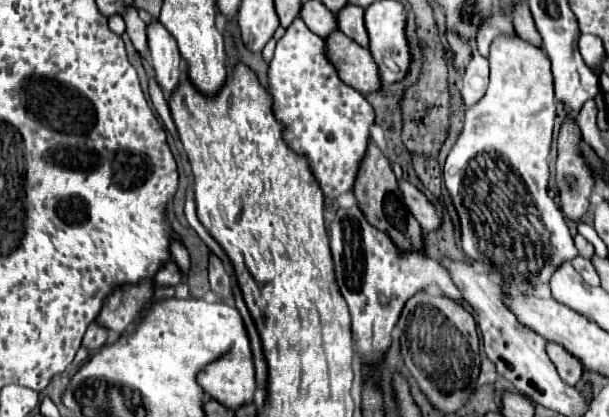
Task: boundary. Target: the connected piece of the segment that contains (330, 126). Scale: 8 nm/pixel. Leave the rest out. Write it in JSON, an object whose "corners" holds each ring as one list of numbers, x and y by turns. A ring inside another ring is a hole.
{"corners":[[294,19,292,25,286,29,286,35,276,43,276,53,268,67,268,89,266,91,272,97,274,117,284,125,282,137,286,145,296,155,306,157,308,167,312,175,316,177,324,197,336,199,338,195,352,191,352,185,358,173,358,165,368,145,370,125,374,123,374,109,364,99,364,95,360,95,356,89,340,81,340,77,336,75,336,69,324,55,324,39,314,35,302,21]]}

